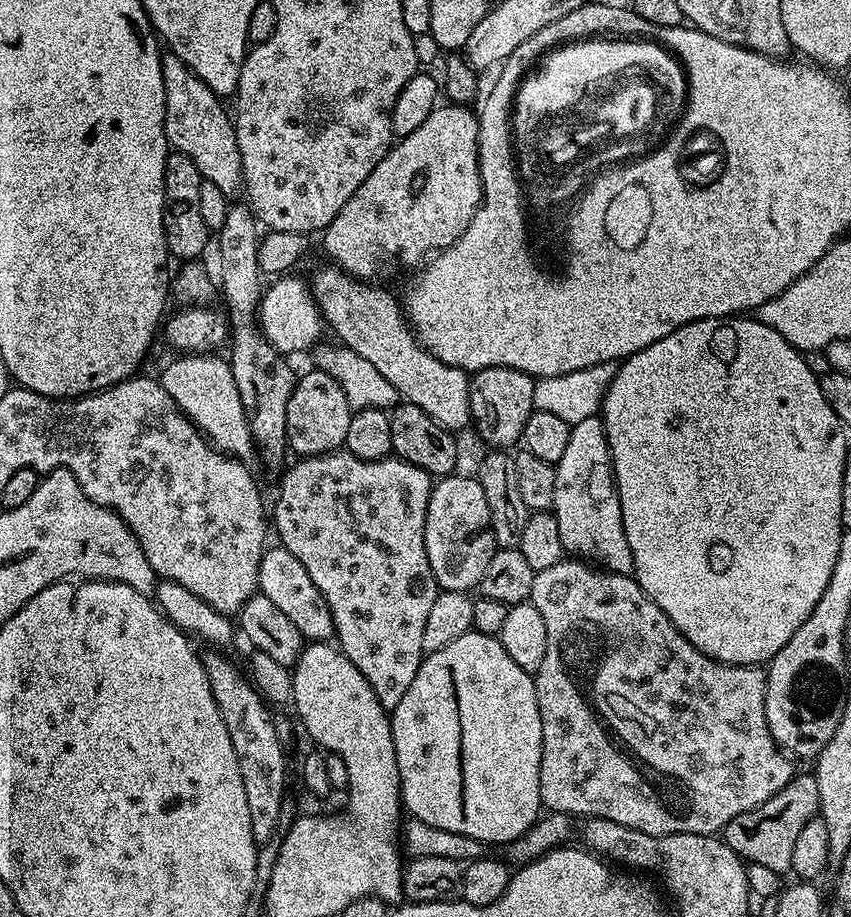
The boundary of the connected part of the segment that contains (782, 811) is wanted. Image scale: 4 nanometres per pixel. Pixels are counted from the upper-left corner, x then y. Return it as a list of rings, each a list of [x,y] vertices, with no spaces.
[[[793,775],[792,781],[774,798],[762,802],[754,810],[746,810],[746,814],[738,814],[724,827],[722,839],[739,854],[741,860],[748,864],[767,866],[769,870],[781,874],[791,873],[792,859],[794,858],[794,841],[802,831],[806,822],[817,819],[820,810],[820,798],[818,796],[818,782],[815,775]]]

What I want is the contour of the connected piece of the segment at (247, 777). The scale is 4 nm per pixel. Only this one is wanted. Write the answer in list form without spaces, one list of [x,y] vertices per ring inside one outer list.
[[[212,650],[209,656],[205,655],[203,657],[204,669],[206,670],[206,674],[210,678],[210,690],[214,694],[214,702],[218,702],[218,710],[222,714],[222,722],[226,722],[226,734],[230,734],[230,742],[234,742],[234,754],[238,754],[238,766],[242,770],[242,786],[246,786],[246,806],[250,806],[250,830],[254,830],[254,838],[256,839],[257,845],[263,845],[271,839],[272,836],[277,835],[280,832],[279,828],[279,814],[282,809],[282,804],[286,799],[286,793],[284,793],[284,783],[288,780],[288,764],[284,761],[284,752],[286,752],[285,745],[280,743],[280,739],[278,738],[278,730],[276,729],[276,720],[274,719],[274,715],[272,716],[273,709],[269,707],[266,703],[263,696],[260,695],[260,692],[251,682],[251,679],[243,671],[240,672],[235,668],[234,665],[231,664],[230,661],[227,660],[224,656],[219,656],[219,651]]]

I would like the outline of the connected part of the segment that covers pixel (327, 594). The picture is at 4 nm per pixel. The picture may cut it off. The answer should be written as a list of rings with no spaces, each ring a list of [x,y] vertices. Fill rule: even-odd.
[[[347,450],[327,452],[321,456],[306,456],[295,462],[297,464],[281,478],[280,489],[276,492],[275,535],[277,532],[282,547],[290,550],[290,554],[294,554],[294,558],[298,558],[302,566],[306,566],[314,586],[318,586],[322,598],[326,598],[326,606],[332,615],[334,640],[340,651],[346,654],[346,658],[350,658],[350,662],[354,662],[354,666],[358,666],[358,670],[362,670],[366,682],[370,682],[374,694],[378,694],[378,702],[382,702],[382,706],[386,709],[394,709],[398,706],[398,702],[402,702],[402,694],[406,694],[410,682],[414,682],[414,674],[418,674],[420,662],[426,655],[422,650],[422,630],[426,630],[426,617],[434,607],[434,598],[438,591],[436,579],[430,570],[430,558],[426,558],[424,537],[426,506],[430,502],[434,478],[426,470],[399,458],[363,460]]]

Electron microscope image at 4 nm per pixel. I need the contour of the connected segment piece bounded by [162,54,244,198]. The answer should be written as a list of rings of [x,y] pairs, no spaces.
[[[165,55],[162,59],[162,78],[166,94],[164,129],[169,145],[186,154],[198,166],[201,180],[214,182],[218,190],[228,197],[235,197],[244,183],[242,154],[238,154],[238,138],[233,117],[223,108],[221,97],[215,94],[189,70],[177,56]]]

